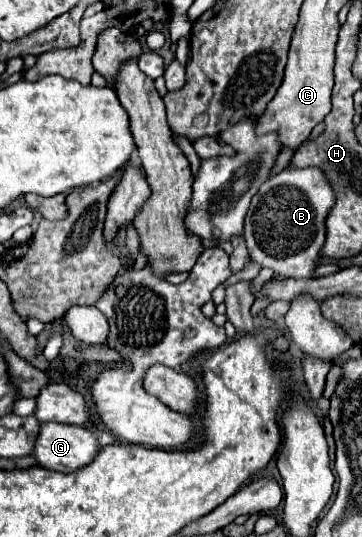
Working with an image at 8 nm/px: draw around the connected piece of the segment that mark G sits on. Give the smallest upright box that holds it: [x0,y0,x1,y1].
[33,422,99,472]

